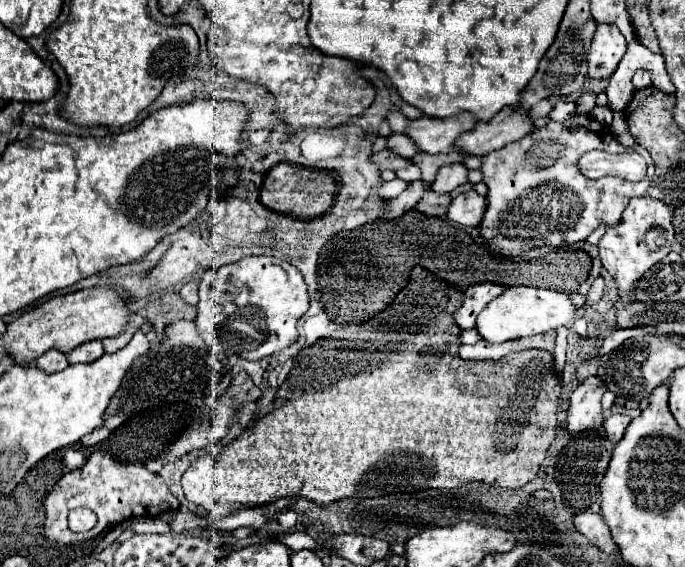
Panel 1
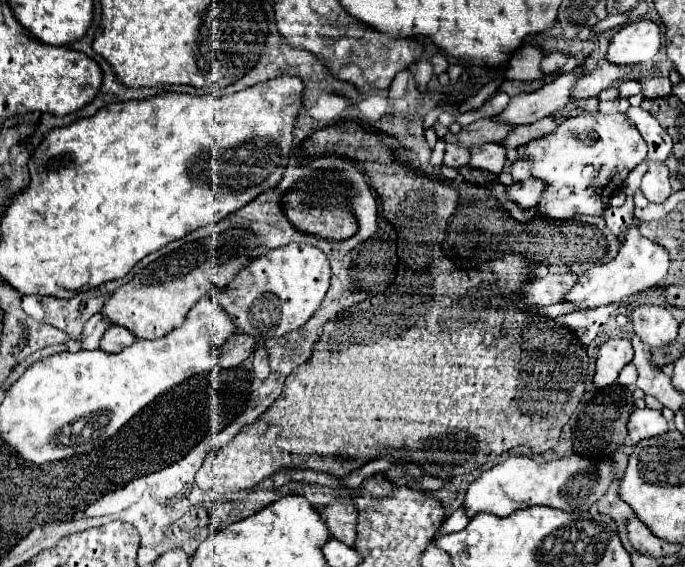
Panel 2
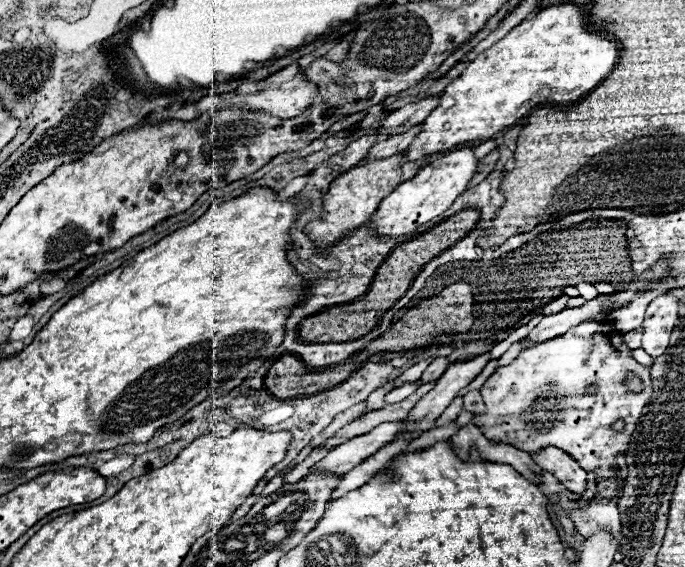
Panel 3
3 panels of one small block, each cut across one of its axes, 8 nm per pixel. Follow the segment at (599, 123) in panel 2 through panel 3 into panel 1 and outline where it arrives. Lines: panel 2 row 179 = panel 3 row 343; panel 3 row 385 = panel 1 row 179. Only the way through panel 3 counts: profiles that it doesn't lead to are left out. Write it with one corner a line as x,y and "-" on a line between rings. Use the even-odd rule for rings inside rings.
574,114
562,122
548,122
526,138
482,158
480,172
488,186
488,208
480,224
480,234
492,248
492,254
522,256
534,246
564,246
586,240
598,226
620,222
628,202
634,196
646,194
654,176
652,158
640,148
640,154
648,162
648,176
640,182
626,182
614,176
590,180
580,172
578,160
592,150
620,154
626,148
588,114

